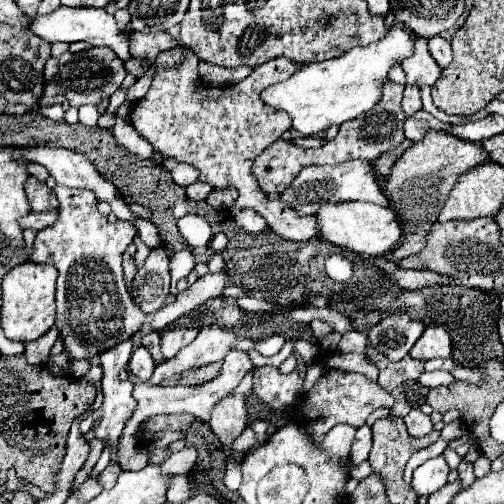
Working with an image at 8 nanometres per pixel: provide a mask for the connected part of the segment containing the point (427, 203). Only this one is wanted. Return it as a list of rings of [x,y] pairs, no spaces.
[[[428,130],[422,142],[416,142],[404,150],[404,154],[394,162],[390,176],[384,180],[384,194],[388,196],[390,206],[394,206],[394,214],[402,226],[402,244],[396,246],[386,258],[398,262],[406,256],[418,254],[418,250],[422,250],[426,244],[430,224],[438,218],[438,212],[444,206],[446,196],[450,194],[458,176],[486,160],[488,154],[478,142],[466,142],[446,132],[434,130]]]

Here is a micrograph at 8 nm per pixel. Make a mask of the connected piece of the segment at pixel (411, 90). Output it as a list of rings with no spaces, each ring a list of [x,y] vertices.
[[[406,86],[406,88],[404,88],[402,110],[404,110],[404,114],[406,114],[406,116],[412,116],[414,112],[422,110],[422,100],[420,100],[418,86]]]

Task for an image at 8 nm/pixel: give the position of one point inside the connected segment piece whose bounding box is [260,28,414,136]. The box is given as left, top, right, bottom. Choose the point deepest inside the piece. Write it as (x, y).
(318, 95)

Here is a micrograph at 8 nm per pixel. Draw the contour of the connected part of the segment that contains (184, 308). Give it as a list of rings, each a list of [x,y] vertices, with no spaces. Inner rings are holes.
[[[218,272],[218,274],[206,274],[204,278],[196,280],[190,288],[186,288],[184,292],[178,292],[174,302],[162,306],[158,310],[158,314],[152,320],[152,330],[162,332],[164,328],[168,328],[174,320],[178,320],[180,316],[184,316],[186,312],[194,310],[196,306],[204,304],[210,298],[216,298],[222,294],[224,286],[226,286],[226,272]]]

